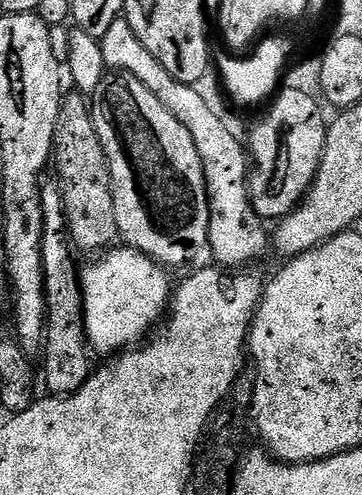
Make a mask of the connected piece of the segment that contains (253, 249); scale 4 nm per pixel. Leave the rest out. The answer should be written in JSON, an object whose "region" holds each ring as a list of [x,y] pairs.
{"region":[[[121,19],[110,23],[110,31],[106,31],[106,35],[102,35],[98,40],[101,45],[102,59],[105,60],[109,70],[134,75],[134,79],[138,79],[138,83],[142,83],[142,87],[146,87],[146,91],[152,92],[154,99],[158,99],[158,103],[162,103],[162,107],[166,107],[166,111],[170,111],[170,115],[174,115],[174,119],[178,119],[178,123],[182,123],[182,127],[186,127],[186,131],[190,131],[190,139],[194,139],[194,147],[198,147],[198,159],[202,161],[202,171],[204,172],[208,210],[210,211],[208,249],[210,254],[212,253],[213,259],[216,260],[213,262],[220,267],[251,266],[248,264],[267,245],[269,248],[270,233],[269,230],[268,233],[264,230],[265,222],[254,211],[252,200],[248,194],[250,154],[245,142],[241,138],[239,141],[232,134],[231,127],[216,114],[215,107],[199,93],[201,90],[197,86],[187,85],[174,79],[174,75],[170,75],[170,71],[166,71],[166,67],[162,67],[162,63],[158,63],[158,59],[154,59],[154,55],[150,55],[150,51],[146,51],[146,47],[142,47],[142,39],[138,39],[138,35],[134,35],[134,29],[130,27],[128,21]]]}

